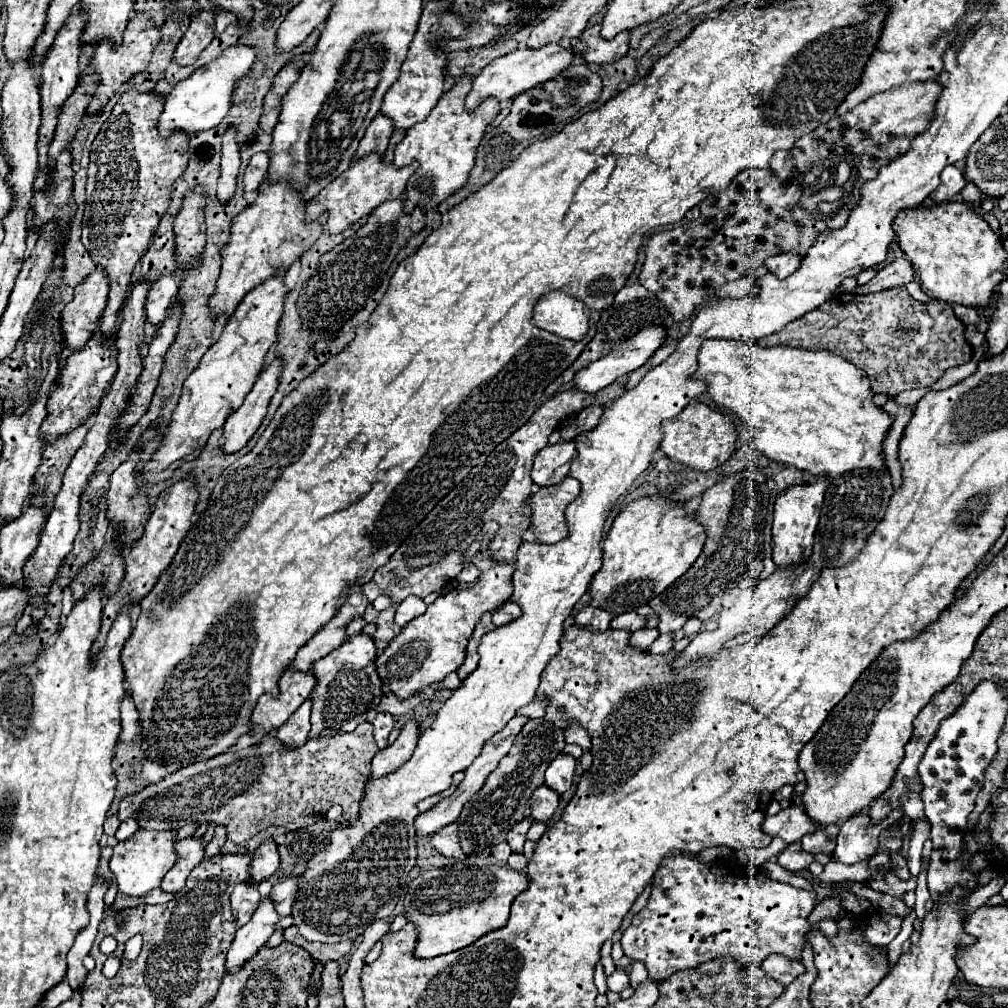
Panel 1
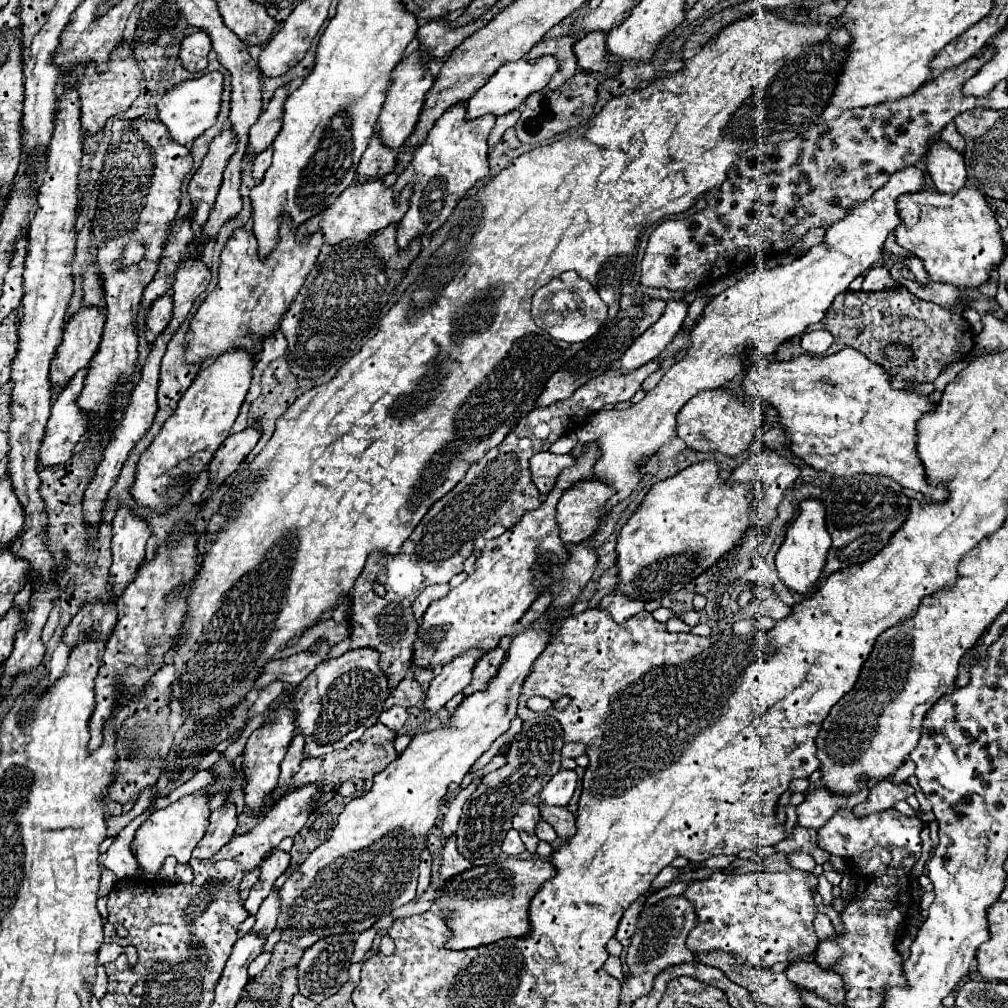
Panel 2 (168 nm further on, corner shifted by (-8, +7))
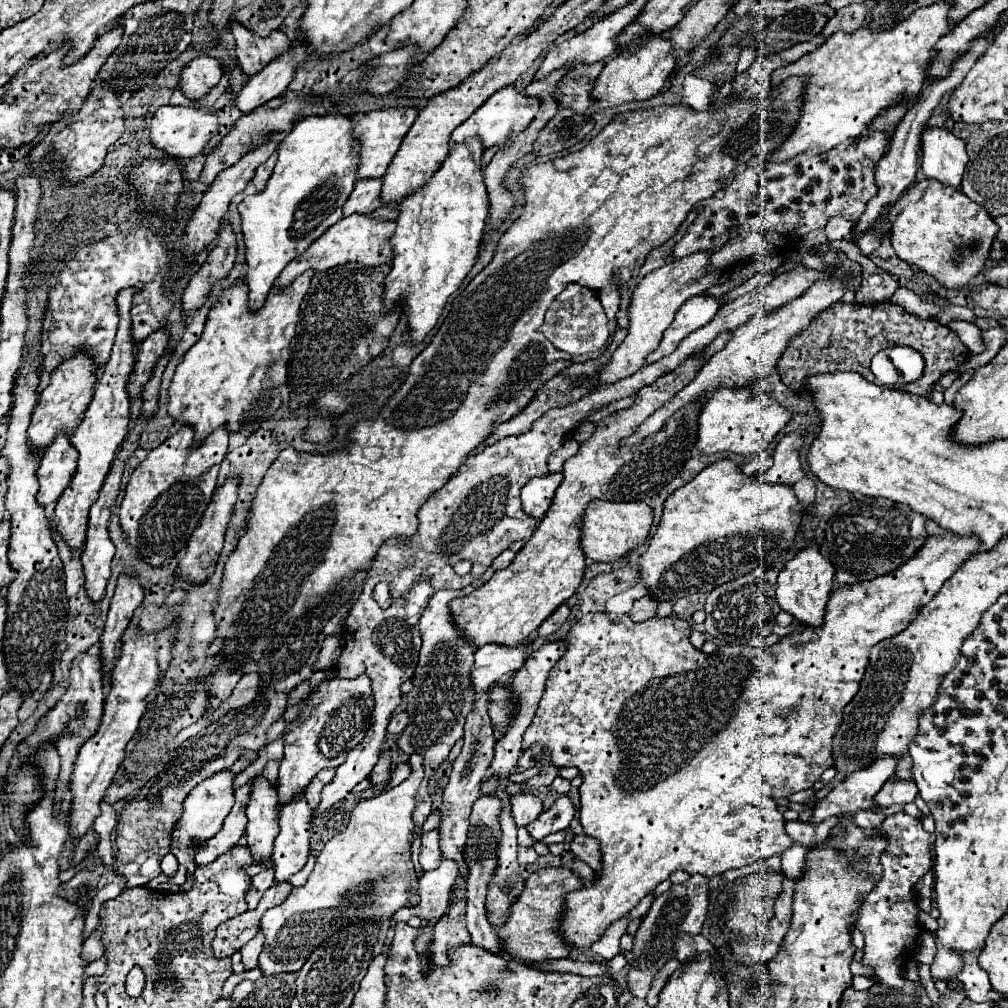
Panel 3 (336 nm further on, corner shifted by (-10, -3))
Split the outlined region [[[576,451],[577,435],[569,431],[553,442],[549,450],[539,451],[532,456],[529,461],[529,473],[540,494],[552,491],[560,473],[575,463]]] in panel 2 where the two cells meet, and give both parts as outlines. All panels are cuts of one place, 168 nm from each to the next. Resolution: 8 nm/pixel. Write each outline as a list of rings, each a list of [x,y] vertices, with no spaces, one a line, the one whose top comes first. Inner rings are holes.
[[[569,431],[558,438],[553,445],[549,447],[550,452],[556,454],[576,453],[578,451],[577,435]]]
[[[550,450],[539,451],[529,461],[533,485],[536,485],[540,494],[550,493],[558,482],[560,473],[567,467],[572,467],[574,463],[575,453],[556,454]]]

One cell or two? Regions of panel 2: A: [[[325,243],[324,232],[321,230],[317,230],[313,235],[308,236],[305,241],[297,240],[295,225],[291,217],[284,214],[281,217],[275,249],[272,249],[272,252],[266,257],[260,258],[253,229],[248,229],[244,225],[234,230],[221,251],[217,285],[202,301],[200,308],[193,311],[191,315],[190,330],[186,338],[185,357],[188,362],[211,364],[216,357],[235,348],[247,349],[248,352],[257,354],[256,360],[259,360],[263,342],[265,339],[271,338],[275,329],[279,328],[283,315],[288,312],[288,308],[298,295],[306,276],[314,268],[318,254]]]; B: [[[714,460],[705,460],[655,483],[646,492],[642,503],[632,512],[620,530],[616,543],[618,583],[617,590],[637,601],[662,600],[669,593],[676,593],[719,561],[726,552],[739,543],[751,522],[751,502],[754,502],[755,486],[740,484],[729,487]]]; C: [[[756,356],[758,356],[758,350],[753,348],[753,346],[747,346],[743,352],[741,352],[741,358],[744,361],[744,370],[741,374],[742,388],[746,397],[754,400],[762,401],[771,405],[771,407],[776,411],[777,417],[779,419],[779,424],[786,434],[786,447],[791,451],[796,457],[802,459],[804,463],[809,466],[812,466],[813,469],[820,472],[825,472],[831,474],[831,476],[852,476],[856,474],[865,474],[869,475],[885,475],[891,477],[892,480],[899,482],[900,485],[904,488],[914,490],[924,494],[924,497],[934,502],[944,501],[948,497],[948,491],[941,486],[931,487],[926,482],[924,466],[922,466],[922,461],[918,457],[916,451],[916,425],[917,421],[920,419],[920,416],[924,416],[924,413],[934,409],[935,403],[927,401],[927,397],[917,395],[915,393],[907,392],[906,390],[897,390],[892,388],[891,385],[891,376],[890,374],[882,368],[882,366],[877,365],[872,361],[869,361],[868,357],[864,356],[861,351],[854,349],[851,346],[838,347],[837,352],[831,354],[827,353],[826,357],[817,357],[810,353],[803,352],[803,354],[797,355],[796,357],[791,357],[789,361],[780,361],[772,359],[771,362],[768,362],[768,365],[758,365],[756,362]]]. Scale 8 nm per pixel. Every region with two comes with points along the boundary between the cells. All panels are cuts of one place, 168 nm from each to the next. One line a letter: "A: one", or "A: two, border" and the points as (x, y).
A: one
B: one
C: one

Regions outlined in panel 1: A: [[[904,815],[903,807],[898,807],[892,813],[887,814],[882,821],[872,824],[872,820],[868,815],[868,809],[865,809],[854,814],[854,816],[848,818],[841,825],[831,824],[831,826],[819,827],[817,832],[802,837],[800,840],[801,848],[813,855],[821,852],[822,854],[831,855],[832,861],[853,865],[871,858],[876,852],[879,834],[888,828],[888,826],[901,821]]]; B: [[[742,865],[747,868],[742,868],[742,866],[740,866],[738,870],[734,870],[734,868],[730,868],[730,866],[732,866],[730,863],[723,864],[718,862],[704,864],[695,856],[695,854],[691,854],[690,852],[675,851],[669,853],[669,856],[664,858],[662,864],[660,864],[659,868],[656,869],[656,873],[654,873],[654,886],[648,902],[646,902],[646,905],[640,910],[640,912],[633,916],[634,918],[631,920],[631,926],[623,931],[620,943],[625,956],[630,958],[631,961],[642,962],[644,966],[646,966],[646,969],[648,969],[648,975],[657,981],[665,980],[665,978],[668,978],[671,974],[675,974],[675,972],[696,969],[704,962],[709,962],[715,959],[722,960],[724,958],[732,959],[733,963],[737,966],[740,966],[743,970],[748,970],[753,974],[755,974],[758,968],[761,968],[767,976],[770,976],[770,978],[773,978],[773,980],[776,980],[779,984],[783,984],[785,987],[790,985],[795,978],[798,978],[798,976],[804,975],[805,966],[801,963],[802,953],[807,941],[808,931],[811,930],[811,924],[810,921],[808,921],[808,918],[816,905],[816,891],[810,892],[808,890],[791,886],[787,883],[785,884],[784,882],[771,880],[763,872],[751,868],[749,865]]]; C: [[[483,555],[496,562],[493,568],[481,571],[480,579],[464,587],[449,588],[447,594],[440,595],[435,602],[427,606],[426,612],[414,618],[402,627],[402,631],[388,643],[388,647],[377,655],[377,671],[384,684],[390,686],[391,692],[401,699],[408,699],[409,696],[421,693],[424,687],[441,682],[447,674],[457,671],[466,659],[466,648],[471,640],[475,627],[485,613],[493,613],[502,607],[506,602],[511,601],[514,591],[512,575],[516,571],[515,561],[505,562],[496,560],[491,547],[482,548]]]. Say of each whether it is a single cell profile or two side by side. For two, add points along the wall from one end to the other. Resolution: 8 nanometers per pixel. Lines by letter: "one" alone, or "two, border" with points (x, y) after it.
A: two, border (840, 825), (835, 837), (835, 847), (832, 850), (832, 854)
B: two, border (800, 961), (786, 958), (781, 954), (772, 954), (761, 964), (761, 967)
C: one

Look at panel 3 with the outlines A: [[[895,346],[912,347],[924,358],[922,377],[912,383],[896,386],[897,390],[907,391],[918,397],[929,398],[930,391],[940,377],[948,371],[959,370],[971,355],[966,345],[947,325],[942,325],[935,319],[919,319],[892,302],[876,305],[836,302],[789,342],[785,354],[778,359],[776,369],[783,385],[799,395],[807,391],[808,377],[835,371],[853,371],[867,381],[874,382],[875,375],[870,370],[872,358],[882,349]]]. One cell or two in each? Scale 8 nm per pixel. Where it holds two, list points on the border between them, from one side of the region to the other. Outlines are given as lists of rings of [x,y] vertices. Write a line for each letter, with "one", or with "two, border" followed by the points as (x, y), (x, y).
A: one

